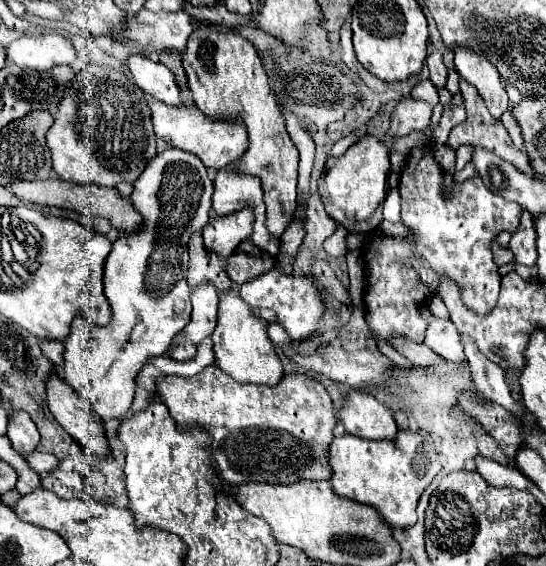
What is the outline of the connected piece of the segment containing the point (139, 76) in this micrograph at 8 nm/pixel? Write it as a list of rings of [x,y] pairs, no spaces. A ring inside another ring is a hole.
[[[130,55],[126,59],[126,67],[130,69],[136,85],[144,93],[156,97],[158,101],[162,101],[166,105],[182,105],[184,103],[182,91],[178,91],[174,75],[160,61],[152,61],[142,55]]]

